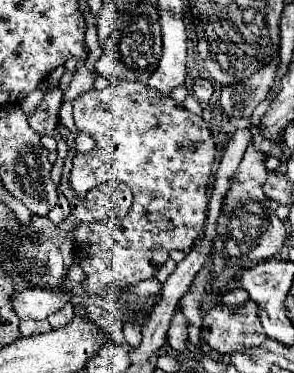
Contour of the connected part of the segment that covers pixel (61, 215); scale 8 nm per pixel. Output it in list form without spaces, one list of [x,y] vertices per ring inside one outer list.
[[[60,193],[60,195],[58,195],[58,203],[50,209],[48,217],[52,217],[54,221],[64,221],[64,219],[68,217],[68,213],[70,213],[70,203],[68,203],[66,197]]]

